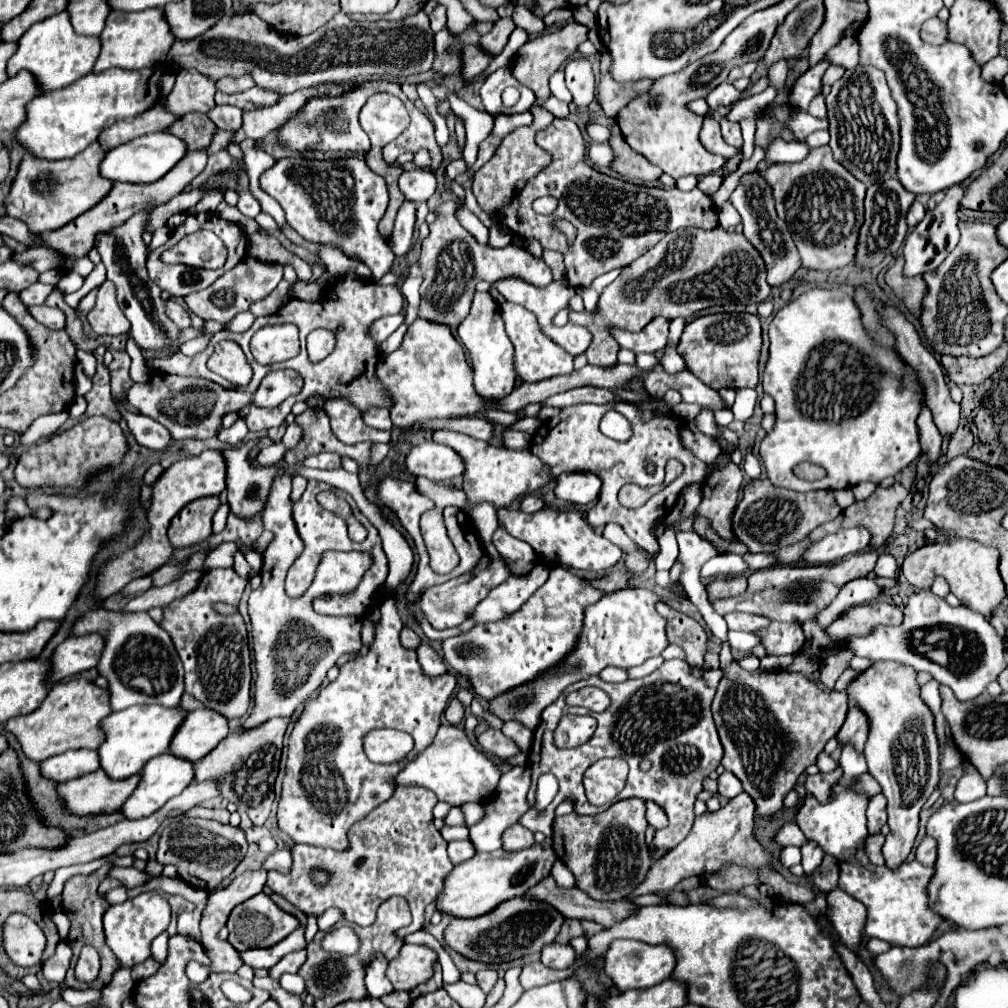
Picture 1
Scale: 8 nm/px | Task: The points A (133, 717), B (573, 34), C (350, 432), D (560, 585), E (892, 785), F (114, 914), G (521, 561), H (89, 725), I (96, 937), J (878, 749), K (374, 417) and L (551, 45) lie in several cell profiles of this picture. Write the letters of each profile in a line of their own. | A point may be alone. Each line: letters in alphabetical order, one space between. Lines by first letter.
A
B L
C
D
E J
F
G
H
I
K

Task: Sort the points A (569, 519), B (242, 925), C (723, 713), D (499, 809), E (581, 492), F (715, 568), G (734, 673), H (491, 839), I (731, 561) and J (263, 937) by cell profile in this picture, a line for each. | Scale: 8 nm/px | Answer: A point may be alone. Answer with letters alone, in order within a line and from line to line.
A
B J
C G
D H
E
F I

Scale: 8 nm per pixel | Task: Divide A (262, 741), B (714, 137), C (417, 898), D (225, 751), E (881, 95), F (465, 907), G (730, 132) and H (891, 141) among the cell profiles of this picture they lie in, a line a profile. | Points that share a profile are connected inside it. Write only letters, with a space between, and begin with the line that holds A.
A D
B
C
E H
F
G

